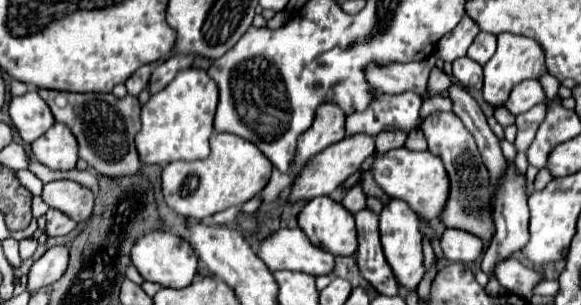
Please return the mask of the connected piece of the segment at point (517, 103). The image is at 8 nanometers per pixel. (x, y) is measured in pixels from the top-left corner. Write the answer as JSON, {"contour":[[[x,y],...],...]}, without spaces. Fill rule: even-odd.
{"contour":[[[528,79],[528,81],[522,81],[520,85],[516,85],[516,89],[512,89],[510,99],[506,101],[506,109],[510,113],[518,115],[518,113],[524,113],[524,111],[528,111],[534,105],[544,103],[544,101],[546,101],[546,93],[544,93],[540,81]]]}

